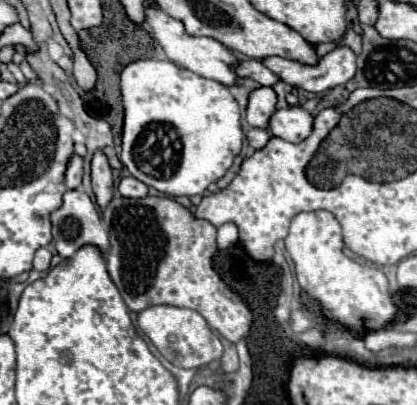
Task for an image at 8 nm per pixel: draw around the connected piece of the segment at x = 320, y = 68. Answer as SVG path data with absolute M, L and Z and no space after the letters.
M334 48L314 66L288 58L270 56L262 60L282 82L308 92L324 92L334 86L346 84L356 74L356 54L350 48Z

